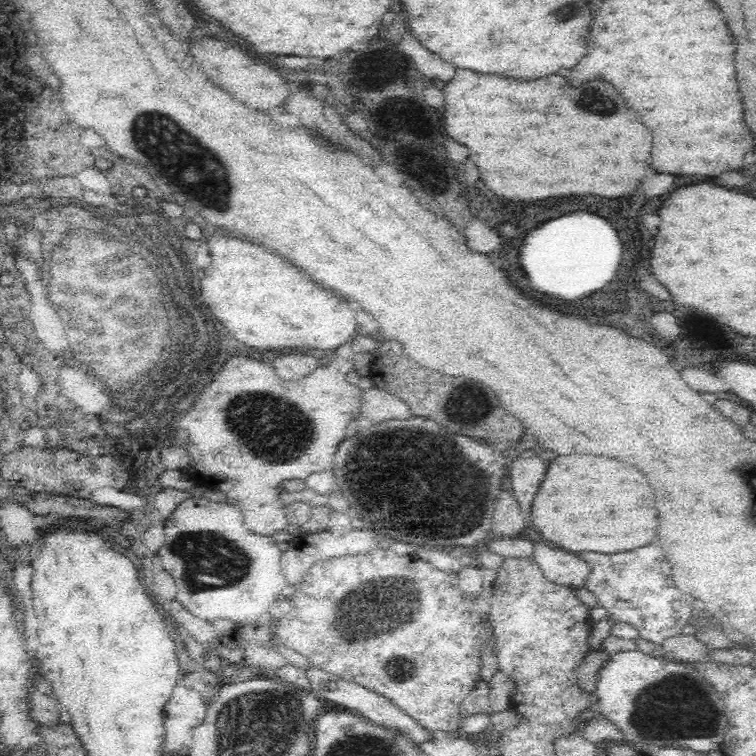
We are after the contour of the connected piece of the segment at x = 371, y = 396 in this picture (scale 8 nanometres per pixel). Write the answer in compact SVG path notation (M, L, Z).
M371 388L363 394L361 417L374 425L388 420L408 420L416 416L401 398L381 388Z

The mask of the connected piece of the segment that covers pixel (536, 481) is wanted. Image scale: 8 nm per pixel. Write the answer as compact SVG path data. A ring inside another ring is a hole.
M542 458L511 459L509 477L512 483L512 496L518 502L526 522L531 522L531 510L540 482L548 471L548 462Z

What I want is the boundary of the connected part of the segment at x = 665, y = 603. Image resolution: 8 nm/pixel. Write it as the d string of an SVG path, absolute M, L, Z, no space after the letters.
M642 546L638 550L622 552L622 554L590 554L585 552L580 554L590 567L590 576L586 579L586 588L595 594L597 604L609 612L609 618L614 621L631 624L638 629L639 636L662 644L670 636L681 634L682 628L689 624L691 616L695 613L692 606L692 598L686 596L670 578L670 562L664 558L664 552L660 546Z

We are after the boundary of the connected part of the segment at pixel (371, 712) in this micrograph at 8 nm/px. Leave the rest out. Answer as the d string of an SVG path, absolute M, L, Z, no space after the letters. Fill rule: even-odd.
M312 666L303 672L303 674L309 679L311 692L320 699L335 702L336 704L340 704L340 706L344 706L344 708L350 708L350 710L356 710L358 714L362 714L365 720L376 725L382 725L390 730L400 731L405 736L408 736L408 738L412 738L412 742L416 742L418 746L436 739L434 732L430 732L425 726L418 724L418 721L402 712L393 702L376 694L374 691L368 690L368 688L364 686L360 686L358 683L345 681L334 674Z

